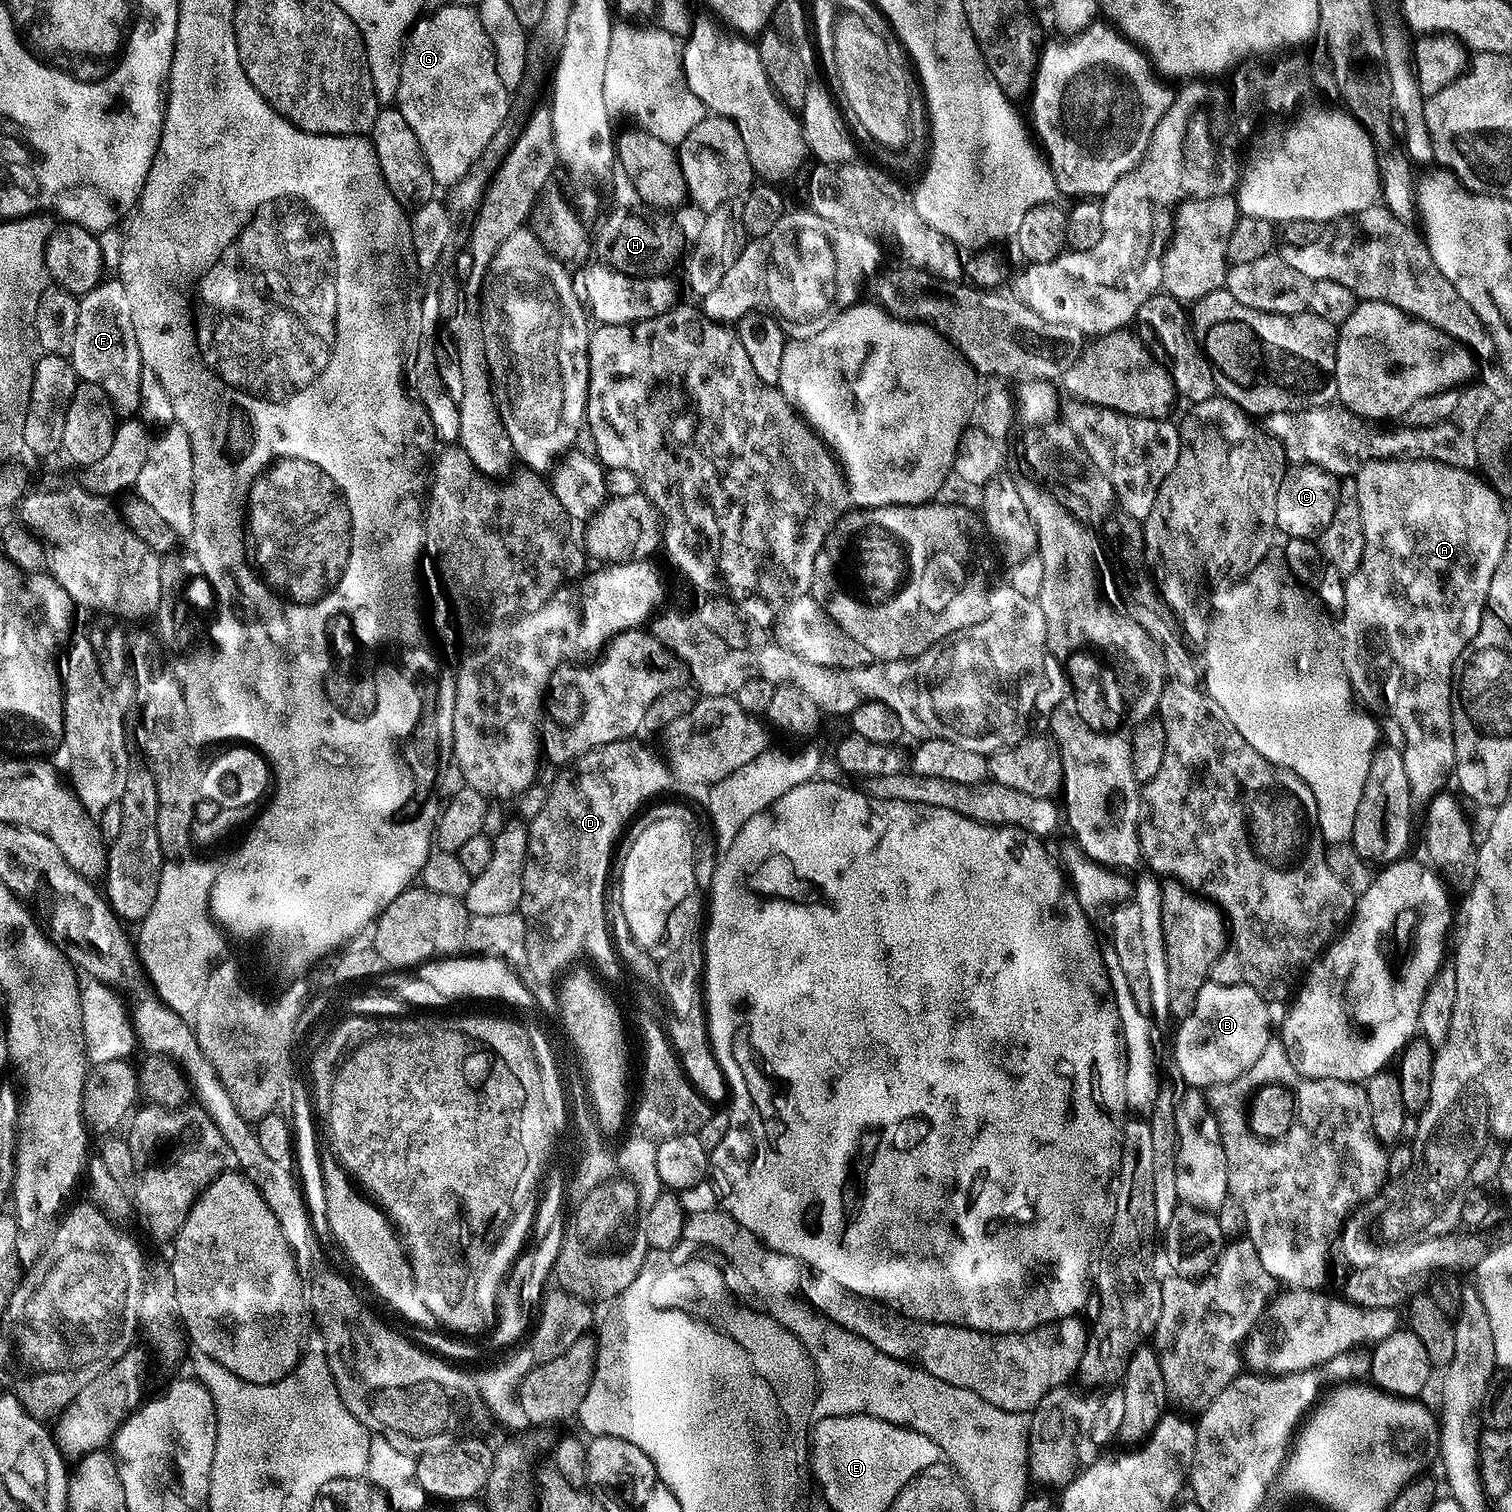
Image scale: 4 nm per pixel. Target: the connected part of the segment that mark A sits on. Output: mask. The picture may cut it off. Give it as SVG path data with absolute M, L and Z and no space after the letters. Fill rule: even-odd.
M1375 460L1357 472L1358 506L1362 506L1362 534L1366 534L1366 550L1362 550L1362 562L1354 574L1343 581L1344 584L1344 617L1338 620L1340 634L1340 657L1346 670L1348 680L1352 683L1353 693L1364 696L1384 695L1384 704L1392 715L1394 723L1400 727L1404 735L1402 751L1406 768L1406 782L1410 784L1413 801L1427 802L1433 796L1445 791L1447 782L1454 772L1454 738L1452 737L1452 715L1450 714L1450 694L1452 693L1452 671L1458 662L1458 654L1466 650L1466 646L1478 634L1482 618L1489 607L1490 578L1494 578L1494 570L1498 570L1498 562L1502 562L1502 550L1506 550L1506 534L1510 530L1508 512L1504 509L1505 501L1491 487L1486 479L1475 471L1448 466L1434 460Z

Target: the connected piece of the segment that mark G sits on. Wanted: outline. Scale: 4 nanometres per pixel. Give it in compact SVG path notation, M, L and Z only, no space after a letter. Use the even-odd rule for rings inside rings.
M446 6L428 15L417 19L405 39L395 107L410 122L434 182L449 186L467 172L508 116L510 89L498 78L494 50L475 7Z

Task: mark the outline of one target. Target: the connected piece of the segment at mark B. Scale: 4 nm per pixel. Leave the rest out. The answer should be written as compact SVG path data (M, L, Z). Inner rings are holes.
M1205 982L1196 995L1194 1010L1190 1010L1188 1017L1179 1021L1178 1027L1180 1029L1176 1032L1176 1045L1172 1048L1173 1054L1176 1055L1176 1068L1187 1087L1207 1090L1216 1084L1229 1084L1254 1066L1270 1039L1268 1004L1264 997L1250 990L1250 986Z

